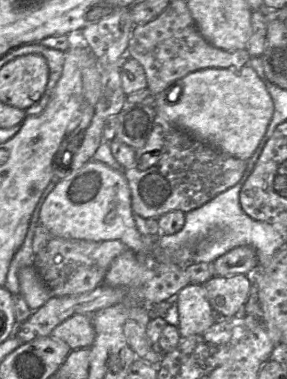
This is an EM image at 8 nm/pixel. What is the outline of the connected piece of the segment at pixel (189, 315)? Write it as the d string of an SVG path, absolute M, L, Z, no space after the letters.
M189 284L175 297L181 338L205 333L219 319L208 302L201 284Z

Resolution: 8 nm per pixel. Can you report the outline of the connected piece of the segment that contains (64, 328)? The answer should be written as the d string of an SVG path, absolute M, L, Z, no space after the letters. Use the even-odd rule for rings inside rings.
M74 315L56 326L50 335L65 342L72 350L90 348L95 340L91 315Z

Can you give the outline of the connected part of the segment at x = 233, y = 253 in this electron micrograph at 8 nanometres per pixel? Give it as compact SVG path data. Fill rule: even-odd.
M239 246L228 251L214 261L214 276L231 277L247 275L252 281L258 260L255 250L250 246Z

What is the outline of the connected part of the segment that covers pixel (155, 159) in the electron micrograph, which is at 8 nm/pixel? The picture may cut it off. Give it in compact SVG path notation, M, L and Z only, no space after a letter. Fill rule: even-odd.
M156 114L152 132L144 147L136 151L130 168L124 170L131 192L131 206L134 214L147 219L158 219L171 211L185 214L211 201L220 193L236 185L242 178L247 161L226 155L216 148L201 142L187 132Z

